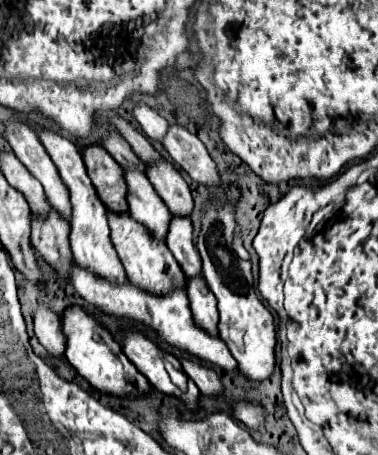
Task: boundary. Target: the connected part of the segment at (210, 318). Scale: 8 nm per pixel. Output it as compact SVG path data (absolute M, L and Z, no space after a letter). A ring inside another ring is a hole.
M194 276L188 280L188 298L190 298L190 310L196 324L210 334L218 334L216 298L212 296L208 284L204 284L202 276Z

